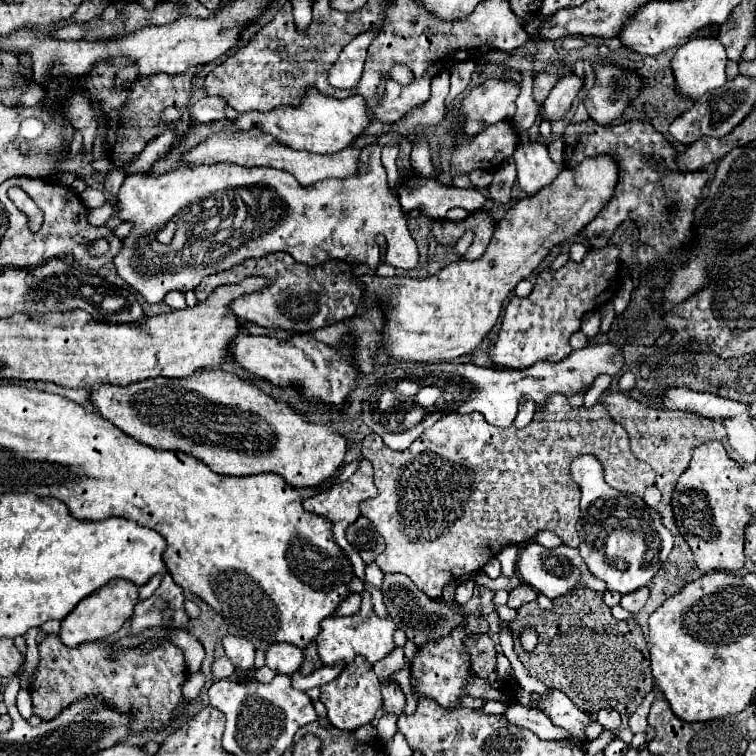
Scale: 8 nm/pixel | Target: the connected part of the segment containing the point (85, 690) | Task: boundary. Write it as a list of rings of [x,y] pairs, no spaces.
[[[50,633],[38,645],[40,663],[32,673],[30,695],[32,713],[42,721],[52,721],[62,709],[84,697],[98,697],[104,705],[116,709],[118,713],[128,713],[132,721],[132,733],[142,733],[146,729],[160,731],[170,725],[176,717],[178,707],[188,703],[182,695],[182,685],[188,677],[188,667],[184,663],[182,649],[172,641],[160,641],[152,651],[114,649],[108,641],[90,641],[78,647],[66,647],[58,635]]]

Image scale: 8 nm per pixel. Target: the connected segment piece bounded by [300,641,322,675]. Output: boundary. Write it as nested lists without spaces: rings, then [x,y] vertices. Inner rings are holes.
[[[312,641],[312,645],[308,645],[302,651],[304,651],[304,665],[300,667],[302,675],[310,675],[312,671],[316,671],[316,669],[322,667],[322,661],[320,661],[320,657],[316,653],[316,641]]]

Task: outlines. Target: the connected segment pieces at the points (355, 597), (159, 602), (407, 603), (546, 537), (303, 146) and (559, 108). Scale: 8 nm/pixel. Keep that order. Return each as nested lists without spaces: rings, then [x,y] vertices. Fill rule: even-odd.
[[[358,593],[348,595],[338,607],[340,607],[340,609],[336,609],[334,615],[352,615],[352,613],[356,613],[356,611],[360,609],[360,595],[358,595]]]
[[[166,573],[156,593],[146,601],[138,601],[132,615],[132,635],[138,635],[152,627],[186,629],[186,625],[188,615],[184,611],[184,591]]]
[[[402,573],[384,575],[382,595],[384,595],[384,605],[388,609],[388,615],[416,645],[424,645],[424,641],[432,641],[432,637],[444,637],[444,633],[448,633],[448,629],[452,629],[452,625],[456,625],[456,621],[460,621],[460,617],[464,617],[466,613],[464,607],[460,607],[460,613],[456,613],[456,609],[444,609],[444,605],[432,601],[428,595],[418,591],[418,587]]]
[[[542,531],[534,539],[536,539],[536,543],[540,543],[544,547],[558,547],[562,543],[562,539],[556,533],[552,533],[552,531]]]
[[[310,89],[300,107],[276,109],[272,113],[244,113],[234,123],[236,129],[260,127],[270,135],[274,135],[280,143],[298,151],[336,153],[350,147],[352,141],[368,129],[368,125],[372,123],[372,115],[366,107],[364,97],[352,95],[348,99],[332,99],[316,93],[316,89]]]
[[[570,71],[566,77],[562,77],[544,101],[544,119],[560,121],[564,117],[564,113],[570,109],[572,99],[578,95],[582,85],[584,85],[584,81],[574,71]]]

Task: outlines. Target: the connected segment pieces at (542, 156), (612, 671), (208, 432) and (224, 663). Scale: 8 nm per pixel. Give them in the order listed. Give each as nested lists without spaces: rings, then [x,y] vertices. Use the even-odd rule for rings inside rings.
[[[528,141],[524,145],[518,143],[514,151],[514,163],[518,171],[516,181],[528,195],[552,183],[552,179],[556,179],[556,175],[562,171],[562,167],[550,159],[548,149],[538,141]]]
[[[576,587],[566,595],[552,599],[552,603],[554,607],[550,611],[544,611],[536,601],[532,601],[518,609],[518,617],[514,621],[502,621],[502,619],[498,621],[500,629],[508,627],[510,633],[514,635],[514,651],[524,663],[528,675],[536,677],[538,681],[546,683],[552,689],[562,691],[578,709],[584,709],[584,713],[598,713],[604,707],[612,707],[622,715],[632,715],[640,707],[644,695],[654,687],[648,659],[650,651],[644,641],[640,625],[636,625],[636,619],[628,621],[614,619],[610,607],[606,607],[606,603],[602,601],[602,593],[596,593],[588,587]],[[524,627],[532,627],[540,635],[540,643],[532,653],[518,649],[518,637]]]
[[[204,369],[182,379],[158,377],[132,383],[128,387],[102,385],[92,391],[90,401],[96,413],[100,413],[104,419],[114,423],[136,441],[156,449],[184,451],[200,459],[220,475],[242,477],[256,473],[276,473],[282,475],[284,481],[296,489],[314,487],[328,479],[342,465],[342,459],[346,455],[346,441],[340,433],[332,429],[332,423],[304,421],[298,411],[290,409],[286,403],[276,403],[252,381],[242,381],[226,371]]]
[[[226,655],[214,659],[214,663],[212,663],[212,675],[214,675],[214,679],[230,677],[232,673],[234,673],[234,665],[232,665],[232,661]]]

